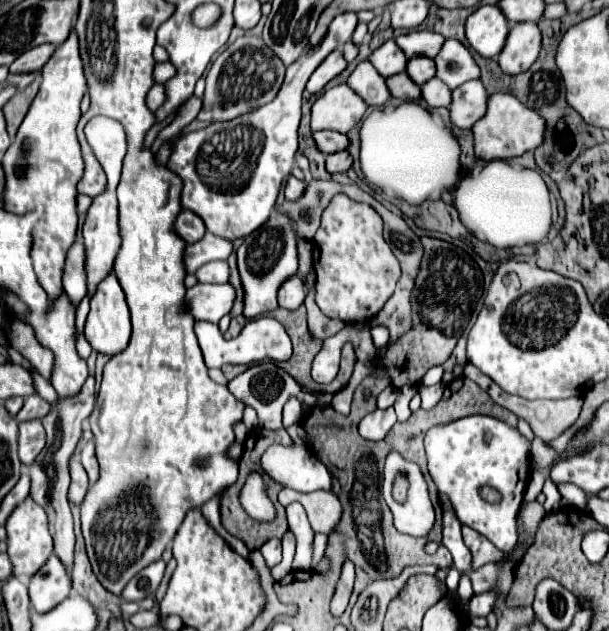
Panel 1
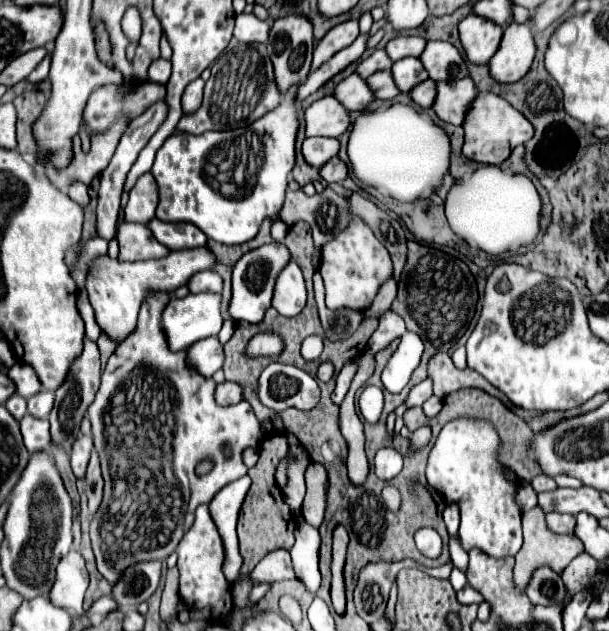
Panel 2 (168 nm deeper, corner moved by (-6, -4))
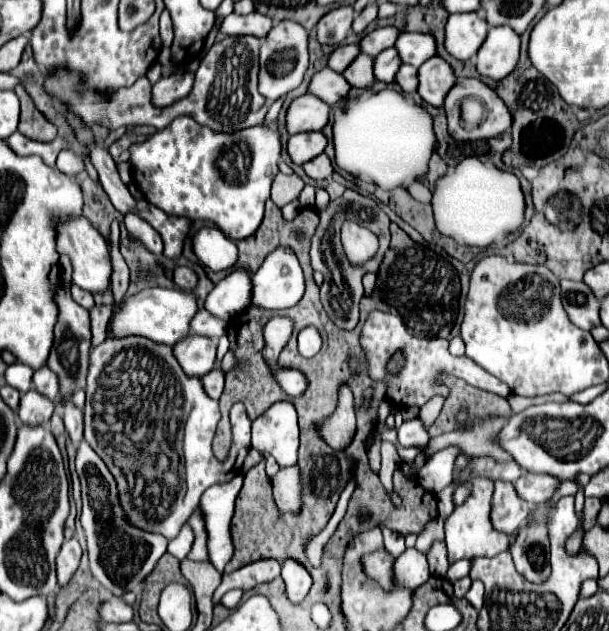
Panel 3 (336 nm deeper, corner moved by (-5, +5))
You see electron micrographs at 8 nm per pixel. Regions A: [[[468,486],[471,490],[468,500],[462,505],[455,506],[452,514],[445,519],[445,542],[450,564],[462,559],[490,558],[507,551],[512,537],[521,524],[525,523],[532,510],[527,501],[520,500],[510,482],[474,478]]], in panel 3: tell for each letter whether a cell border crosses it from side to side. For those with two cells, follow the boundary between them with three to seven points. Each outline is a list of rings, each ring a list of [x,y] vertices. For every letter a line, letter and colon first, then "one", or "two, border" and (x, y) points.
A: two, border (494, 482), (489, 509), (489, 521), (495, 530), (504, 532), (511, 537)

